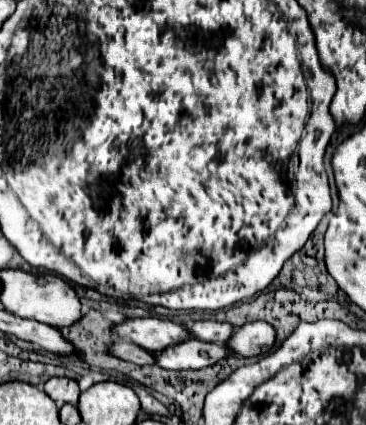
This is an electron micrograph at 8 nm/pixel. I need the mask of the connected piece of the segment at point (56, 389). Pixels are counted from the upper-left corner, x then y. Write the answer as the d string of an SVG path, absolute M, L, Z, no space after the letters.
M53 377L45 383L45 393L57 403L57 405L77 405L77 397L79 397L79 385L73 379L65 379L65 377Z

